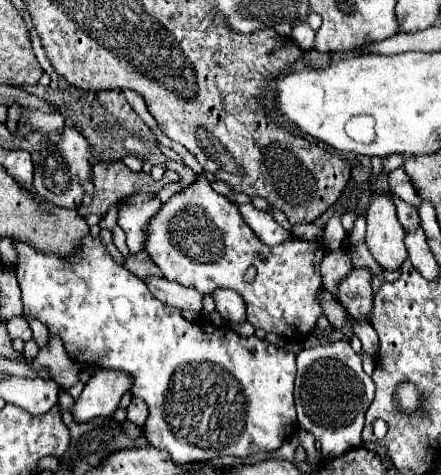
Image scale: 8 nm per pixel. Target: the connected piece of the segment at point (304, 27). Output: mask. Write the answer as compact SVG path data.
M297 23L293 25L291 39L297 43L301 51L311 51L315 47L315 31L307 23Z

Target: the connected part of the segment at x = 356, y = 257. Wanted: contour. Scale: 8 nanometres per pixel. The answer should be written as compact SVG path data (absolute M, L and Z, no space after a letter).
M361 243L357 247L347 247L347 251L351 253L355 267L371 267L373 269L373 275L381 275L383 273L381 267L377 265L377 261L373 259L373 255L369 253L369 249L367 249L365 243Z

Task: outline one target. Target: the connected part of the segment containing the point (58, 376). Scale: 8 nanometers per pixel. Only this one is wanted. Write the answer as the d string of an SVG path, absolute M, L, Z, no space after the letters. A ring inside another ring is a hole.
M49 335L49 343L39 349L39 355L31 365L35 369L47 369L51 373L51 379L65 389L79 381L79 363L69 357L59 335Z

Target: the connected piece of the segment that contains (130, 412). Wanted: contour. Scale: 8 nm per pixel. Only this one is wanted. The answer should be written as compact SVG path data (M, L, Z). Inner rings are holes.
M133 399L131 405L127 407L127 419L131 423L135 423L137 427L143 427L145 425L147 415L149 415L149 409L147 409L147 405L141 399Z

